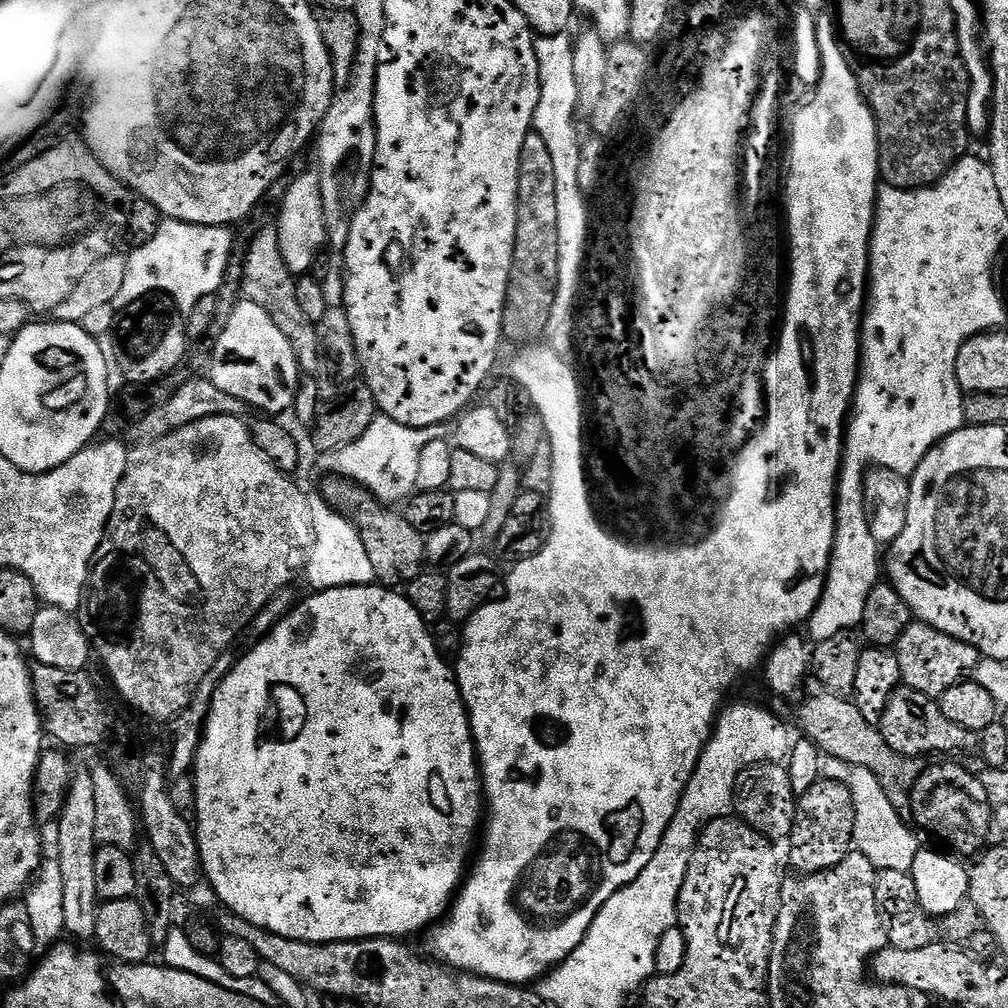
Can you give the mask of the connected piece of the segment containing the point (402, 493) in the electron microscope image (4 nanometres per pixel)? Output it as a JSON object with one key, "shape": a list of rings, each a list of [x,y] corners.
{"shape":[[[377,415],[370,430],[354,446],[335,453],[334,460],[338,470],[336,472],[343,479],[365,488],[380,503],[396,506],[399,500],[407,501],[417,491],[422,452],[432,439],[434,436],[431,431],[411,428],[394,422],[389,416]]]}

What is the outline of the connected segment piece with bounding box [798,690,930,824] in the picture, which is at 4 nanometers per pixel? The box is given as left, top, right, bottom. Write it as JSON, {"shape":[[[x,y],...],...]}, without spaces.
{"shape":[[[816,690],[816,693],[810,698],[808,696],[798,709],[800,709],[800,726],[803,730],[801,733],[812,740],[821,753],[834,756],[852,767],[870,770],[882,784],[886,798],[890,800],[902,820],[907,824],[912,823],[914,784],[930,767],[929,759],[898,754],[886,742],[879,727],[867,722],[862,716],[862,710],[858,710],[858,706],[851,699]]]}

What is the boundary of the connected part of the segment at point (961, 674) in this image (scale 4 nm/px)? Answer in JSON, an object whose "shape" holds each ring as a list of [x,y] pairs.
{"shape":[[[913,622],[902,634],[902,638],[898,638],[894,651],[898,666],[902,666],[903,687],[913,688],[918,694],[933,698],[938,698],[943,692],[950,690],[950,686],[958,686],[963,680],[969,679],[982,659],[974,645],[919,622]]]}

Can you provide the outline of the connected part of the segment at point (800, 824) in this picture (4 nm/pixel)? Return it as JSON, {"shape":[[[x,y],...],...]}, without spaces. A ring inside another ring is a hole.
{"shape":[[[821,779],[804,792],[798,800],[796,824],[792,828],[792,864],[797,873],[825,872],[842,863],[853,851],[854,841],[854,798],[847,784]]]}

